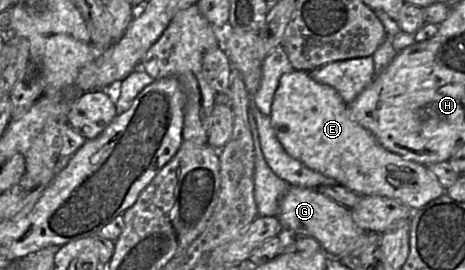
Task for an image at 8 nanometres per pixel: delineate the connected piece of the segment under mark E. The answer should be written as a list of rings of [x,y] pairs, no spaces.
[[[293,70],[282,75],[269,117],[277,139],[291,157],[361,196],[394,199],[417,211],[447,194],[426,166],[386,150],[370,131],[352,119],[349,105],[339,93],[315,81],[309,72]]]

